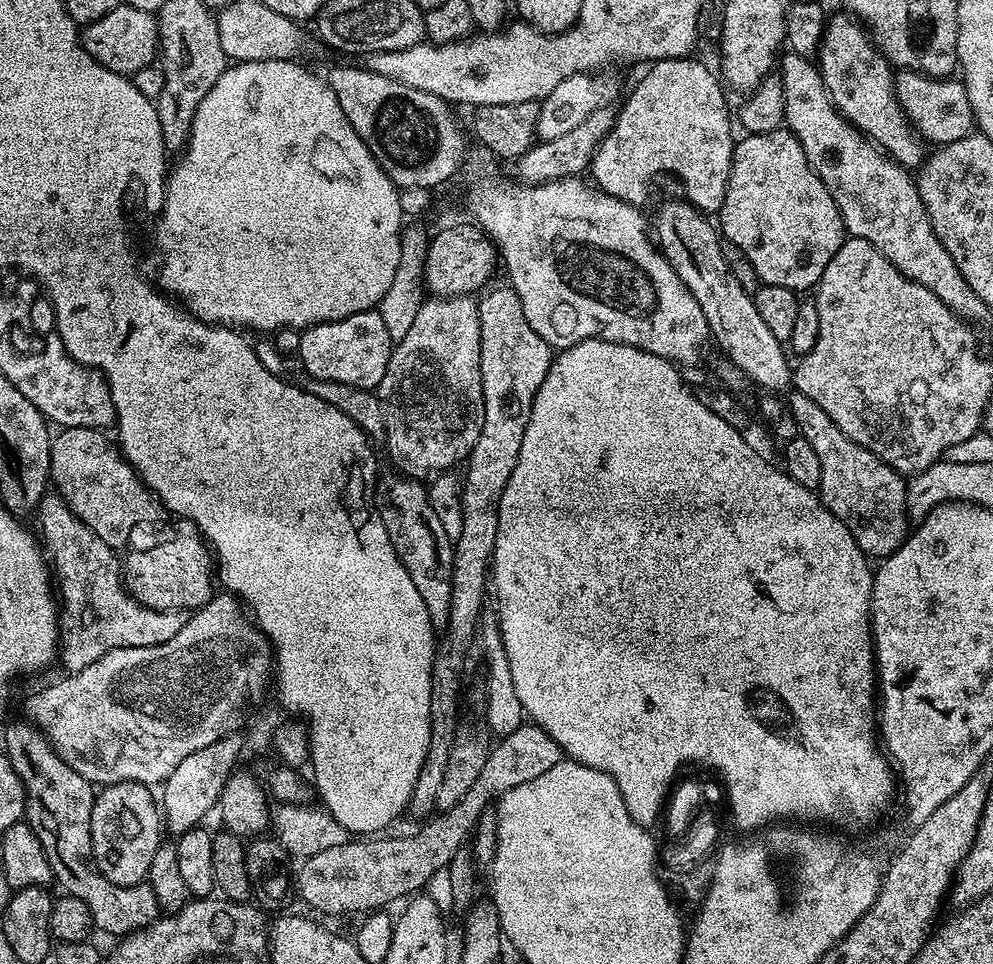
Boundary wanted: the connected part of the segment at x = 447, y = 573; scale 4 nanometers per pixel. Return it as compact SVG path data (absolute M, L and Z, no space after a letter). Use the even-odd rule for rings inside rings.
M381 475L377 479L374 507L382 518L382 526L386 526L386 534L406 568L406 574L410 574L410 582L414 582L418 594L422 594L422 602L426 602L428 617L433 625L440 626L448 615L454 544L448 539L446 530L442 530L438 514L434 514L434 506L428 500L428 488L420 485L423 483L419 479L395 475Z

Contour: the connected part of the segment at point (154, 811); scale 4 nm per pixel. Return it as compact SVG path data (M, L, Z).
M123 780L120 784L109 784L101 787L95 793L92 802L92 855L94 863L107 880L115 884L131 886L145 883L150 861L154 858L154 850L162 843L162 812L157 801L152 801L152 796L143 784L136 784L133 780Z

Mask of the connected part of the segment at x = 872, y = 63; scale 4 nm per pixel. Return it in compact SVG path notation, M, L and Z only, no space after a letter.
M839 15L827 21L818 53L820 77L824 79L834 106L901 168L919 169L926 159L926 144L912 127L894 91L893 65L873 44L871 35L851 15Z

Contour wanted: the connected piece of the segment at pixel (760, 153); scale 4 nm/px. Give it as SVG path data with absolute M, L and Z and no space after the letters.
M777 130L748 134L743 138L745 140L741 144L739 141L732 150L732 169L718 213L719 231L724 240L734 242L734 246L750 258L750 266L754 266L764 284L782 286L797 294L803 294L807 288L815 289L826 266L830 266L830 258L834 258L846 239L844 219L840 217L838 206L791 132Z

